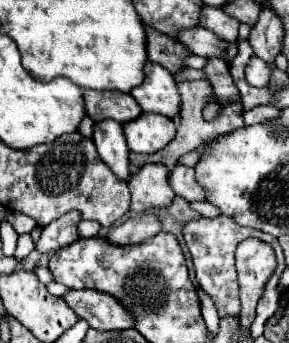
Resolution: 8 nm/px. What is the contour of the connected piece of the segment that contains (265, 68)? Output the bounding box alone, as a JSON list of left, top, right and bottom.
[246,57,272,87]

